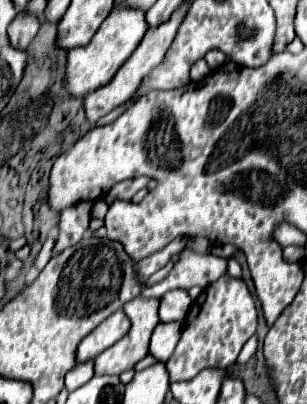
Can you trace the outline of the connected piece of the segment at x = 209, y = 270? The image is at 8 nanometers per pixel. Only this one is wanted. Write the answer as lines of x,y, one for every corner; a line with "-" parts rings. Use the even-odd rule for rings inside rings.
183,247
179,253
179,261
171,269
171,273
163,279
163,283
151,285
143,289
143,297
161,299
167,291
173,289
191,289
191,287
207,287
217,281
227,269
227,261
215,255
201,255

